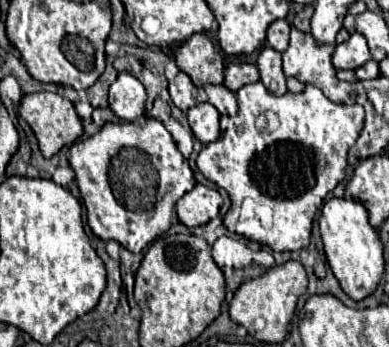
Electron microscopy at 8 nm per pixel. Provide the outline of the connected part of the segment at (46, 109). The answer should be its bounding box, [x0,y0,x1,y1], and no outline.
[19,92,83,158]

